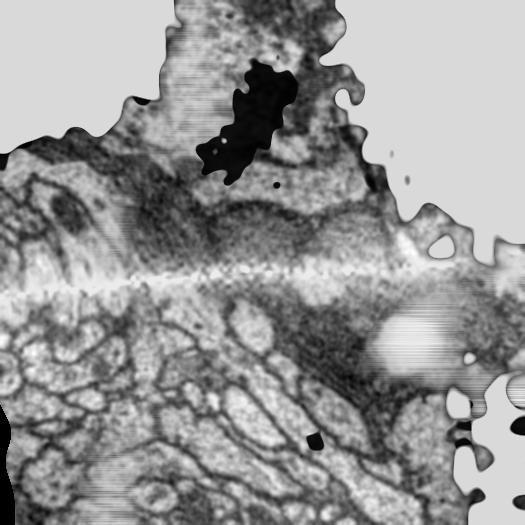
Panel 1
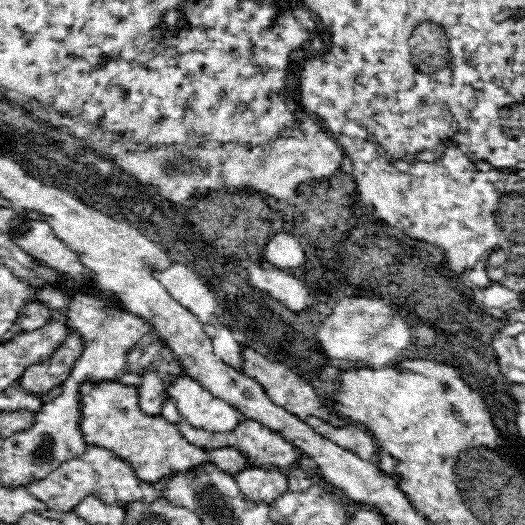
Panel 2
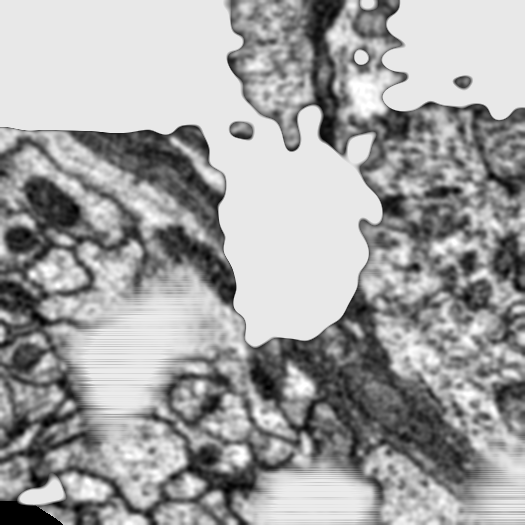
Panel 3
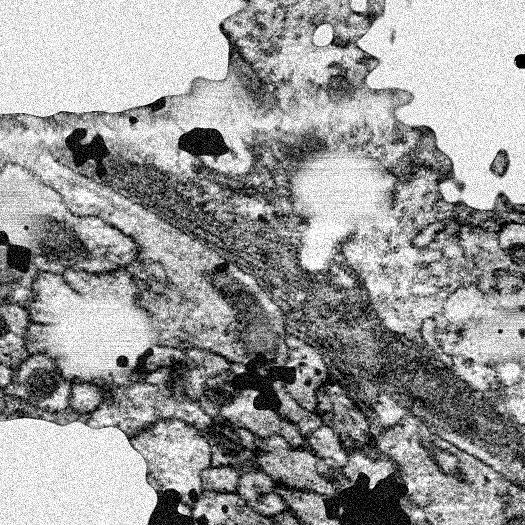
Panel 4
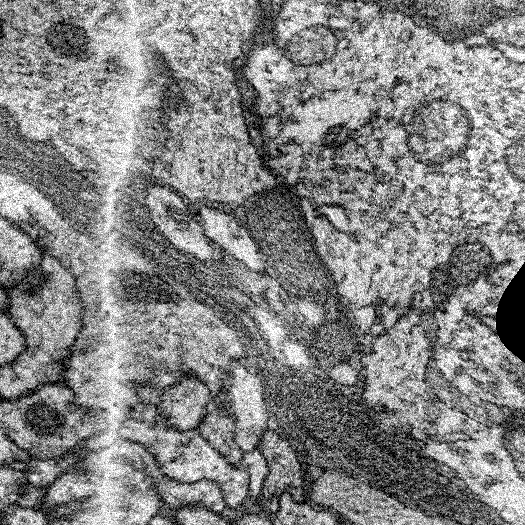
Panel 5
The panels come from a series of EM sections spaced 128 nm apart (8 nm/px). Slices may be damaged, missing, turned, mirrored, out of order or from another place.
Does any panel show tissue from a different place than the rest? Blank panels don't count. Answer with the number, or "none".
none

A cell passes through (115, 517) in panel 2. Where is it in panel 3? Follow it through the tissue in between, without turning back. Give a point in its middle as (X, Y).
(138, 451)

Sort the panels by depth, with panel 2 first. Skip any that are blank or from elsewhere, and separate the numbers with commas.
2, 1, 5, 3, 4

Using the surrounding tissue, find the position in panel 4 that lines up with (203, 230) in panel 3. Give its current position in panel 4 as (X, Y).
(188, 236)

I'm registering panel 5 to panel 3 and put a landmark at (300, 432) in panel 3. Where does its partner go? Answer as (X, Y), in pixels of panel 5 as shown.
(255, 465)

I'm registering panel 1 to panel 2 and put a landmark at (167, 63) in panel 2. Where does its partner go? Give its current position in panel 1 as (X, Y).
(169, 83)

